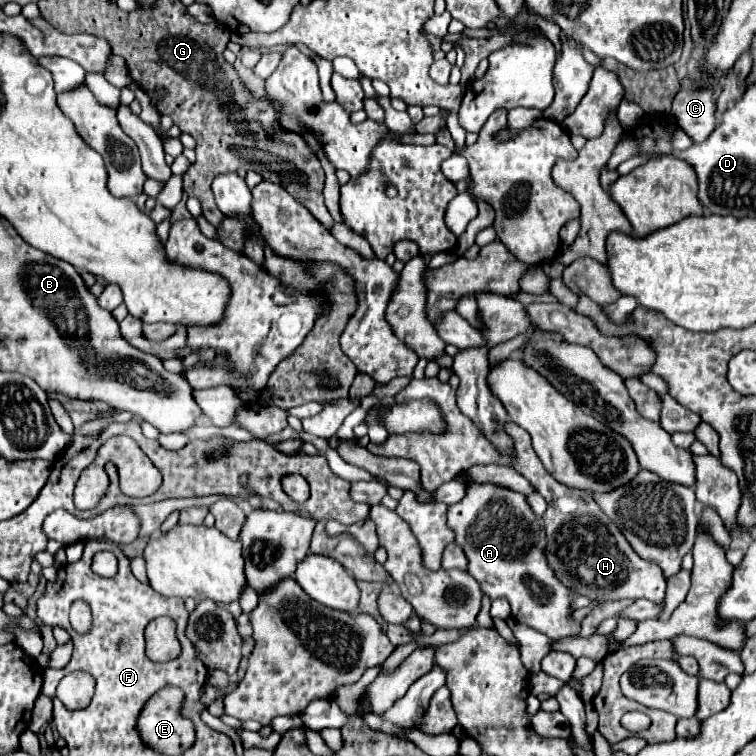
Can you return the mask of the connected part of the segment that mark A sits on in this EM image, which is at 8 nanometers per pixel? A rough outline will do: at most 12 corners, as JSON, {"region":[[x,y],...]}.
{"region":[[470,482],[446,522],[516,622],[578,634],[524,494]]}

